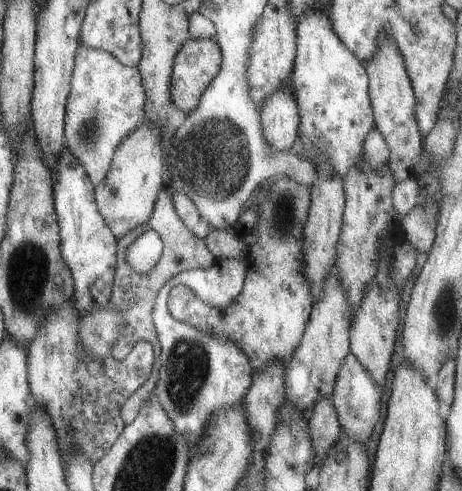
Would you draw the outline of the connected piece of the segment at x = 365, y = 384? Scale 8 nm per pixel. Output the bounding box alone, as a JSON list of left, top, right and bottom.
[330,353,381,443]

